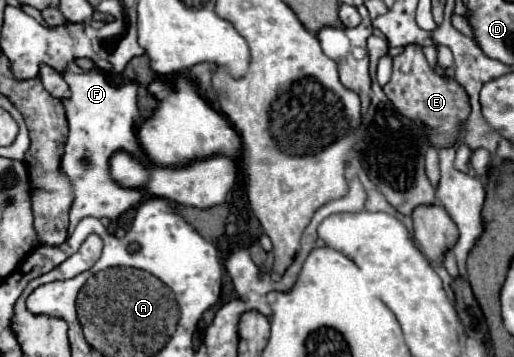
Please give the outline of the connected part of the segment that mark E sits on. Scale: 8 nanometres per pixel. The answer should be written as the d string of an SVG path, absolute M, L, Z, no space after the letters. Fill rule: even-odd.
M414 44L406 46L404 52L394 58L392 80L384 86L384 94L388 96L388 100L394 104L394 108L402 116L428 124L428 136L436 136L436 138L432 138L436 148L452 146L456 142L460 122L466 120L470 114L468 94L464 92L464 88L454 80L438 76L428 66L428 62L422 54L422 48L414 46Z

